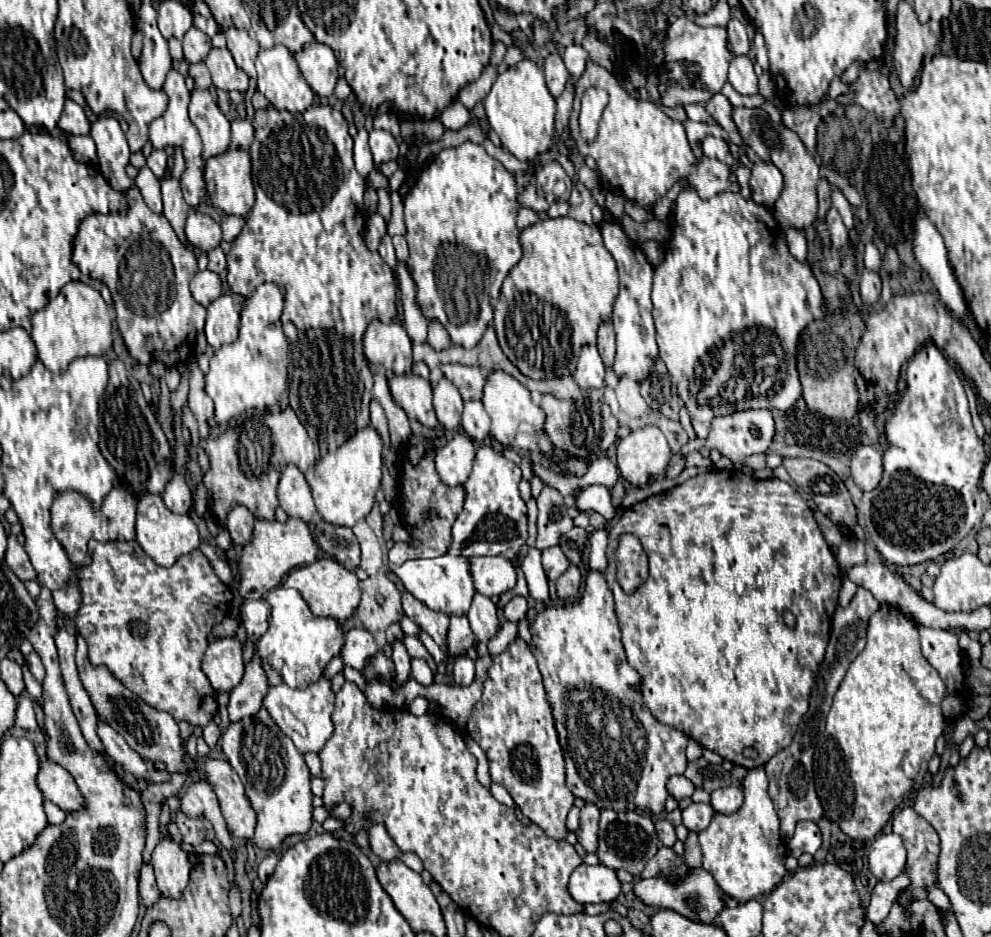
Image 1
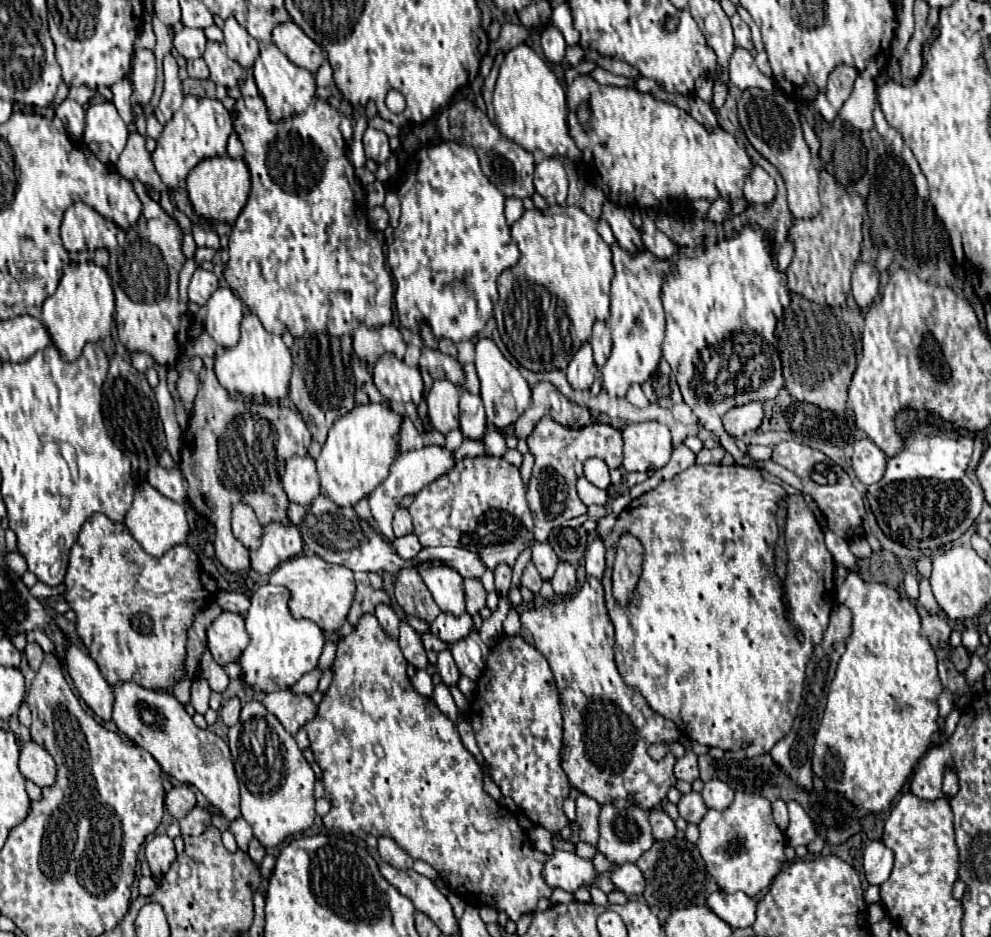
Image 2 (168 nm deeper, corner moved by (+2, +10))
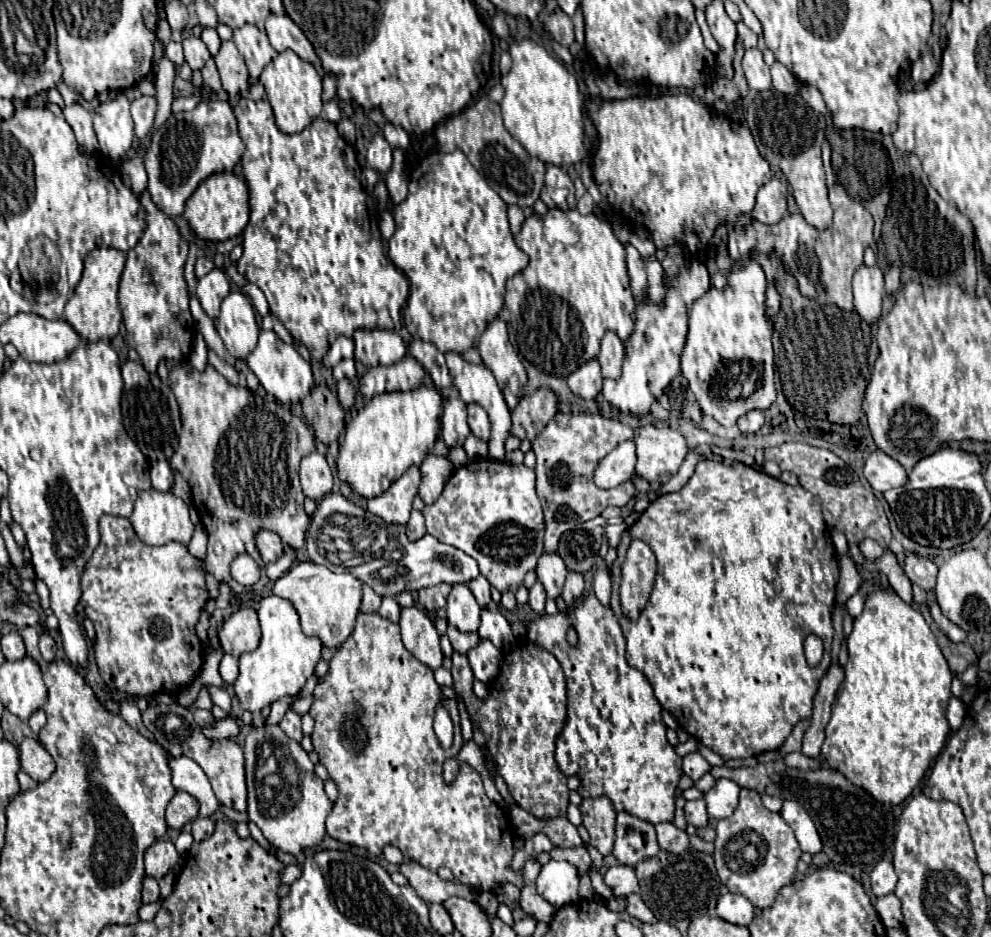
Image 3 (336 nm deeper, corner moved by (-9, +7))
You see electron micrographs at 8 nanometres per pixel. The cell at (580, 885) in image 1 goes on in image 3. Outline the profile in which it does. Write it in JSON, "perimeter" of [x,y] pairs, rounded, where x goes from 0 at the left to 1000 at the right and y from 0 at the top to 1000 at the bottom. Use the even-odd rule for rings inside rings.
{"perimeter":[[[556,918],[546,924],[542,935],[542,954],[560,969],[568,969],[584,961],[584,935],[574,920]]]}

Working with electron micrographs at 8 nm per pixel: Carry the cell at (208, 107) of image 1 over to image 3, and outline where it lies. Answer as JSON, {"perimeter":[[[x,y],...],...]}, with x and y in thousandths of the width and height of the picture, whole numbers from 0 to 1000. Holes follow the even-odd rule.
{"perimeter":[[[203,107],[193,120],[175,120],[171,128],[152,143],[152,156],[144,173],[150,188],[148,205],[160,224],[171,233],[179,233],[201,194],[219,184],[233,184],[245,162],[247,154],[241,147],[231,109]]]}

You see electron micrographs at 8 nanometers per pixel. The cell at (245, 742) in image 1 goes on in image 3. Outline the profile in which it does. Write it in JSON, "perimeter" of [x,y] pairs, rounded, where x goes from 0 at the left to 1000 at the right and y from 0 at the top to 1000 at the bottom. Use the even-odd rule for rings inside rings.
{"perimeter":[[[257,775],[247,790],[249,826],[249,871],[261,882],[265,892],[282,907],[302,914],[306,907],[322,903],[328,892],[328,873],[336,858],[326,843],[326,832],[316,824],[316,813],[302,792],[290,788],[282,775]]]}

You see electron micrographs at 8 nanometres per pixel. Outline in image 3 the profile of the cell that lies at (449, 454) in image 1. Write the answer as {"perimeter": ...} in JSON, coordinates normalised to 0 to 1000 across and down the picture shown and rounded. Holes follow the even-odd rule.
{"perimeter":[[[413,499],[384,529],[372,531],[370,544],[391,557],[411,559],[415,546],[415,534],[421,527],[423,512],[425,512],[423,499]]]}

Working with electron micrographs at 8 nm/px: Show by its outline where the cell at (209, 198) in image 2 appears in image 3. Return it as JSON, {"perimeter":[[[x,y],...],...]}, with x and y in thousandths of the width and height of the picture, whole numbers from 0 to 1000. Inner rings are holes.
{"perimeter":[[[223,184],[223,186],[211,188],[209,192],[205,192],[201,196],[201,201],[189,213],[185,231],[191,237],[193,245],[199,250],[199,254],[203,254],[203,256],[227,258],[227,256],[243,250],[251,235],[247,192],[239,190],[235,184]]]}

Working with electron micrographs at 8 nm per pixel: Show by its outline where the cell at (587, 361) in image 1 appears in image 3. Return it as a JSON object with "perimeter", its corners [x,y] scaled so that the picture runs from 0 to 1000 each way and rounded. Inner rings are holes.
{"perimeter":[[[600,382],[590,386],[584,395],[572,401],[574,416],[588,427],[598,427],[606,418],[606,408],[608,408],[608,401],[606,401],[604,386]]]}

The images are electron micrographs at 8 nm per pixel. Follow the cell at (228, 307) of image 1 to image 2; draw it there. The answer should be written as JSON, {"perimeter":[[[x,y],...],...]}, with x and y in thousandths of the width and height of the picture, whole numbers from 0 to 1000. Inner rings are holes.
{"perimeter":[[[220,306],[208,323],[210,336],[206,351],[222,370],[234,370],[242,362],[242,343],[246,336],[246,323],[242,317],[230,308]]]}

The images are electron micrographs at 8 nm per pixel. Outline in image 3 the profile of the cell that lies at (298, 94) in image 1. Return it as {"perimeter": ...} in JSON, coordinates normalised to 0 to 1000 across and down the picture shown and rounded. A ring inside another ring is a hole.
{"perimeter":[[[288,53],[288,55],[280,58],[273,64],[273,68],[266,73],[261,85],[267,94],[271,111],[277,120],[280,137],[284,141],[288,141],[288,143],[304,141],[318,126],[322,126],[322,120],[324,120],[324,81],[316,73],[316,68],[304,64],[296,53]]]}

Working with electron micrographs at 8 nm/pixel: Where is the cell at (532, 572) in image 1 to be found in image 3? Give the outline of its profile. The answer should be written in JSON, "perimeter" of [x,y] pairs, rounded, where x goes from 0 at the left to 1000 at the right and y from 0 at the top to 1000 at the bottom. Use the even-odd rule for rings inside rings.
{"perimeter":[[[540,623],[536,630],[534,630],[534,647],[540,655],[548,655],[550,651],[550,632],[548,632],[548,623]]]}

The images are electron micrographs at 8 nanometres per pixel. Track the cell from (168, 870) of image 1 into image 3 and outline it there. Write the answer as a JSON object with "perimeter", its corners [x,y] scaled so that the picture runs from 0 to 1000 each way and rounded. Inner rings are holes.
{"perimeter":[[[173,896],[156,899],[146,909],[146,933],[156,939],[162,939],[179,922],[179,918],[181,911]]]}

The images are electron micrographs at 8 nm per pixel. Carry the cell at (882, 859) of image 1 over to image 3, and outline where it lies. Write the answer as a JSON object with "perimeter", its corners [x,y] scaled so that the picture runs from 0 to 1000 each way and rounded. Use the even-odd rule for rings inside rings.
{"perimeter":[[[895,918],[885,920],[879,931],[879,952],[883,956],[899,954],[903,950],[903,943],[905,943],[905,935],[903,935],[901,922]]]}

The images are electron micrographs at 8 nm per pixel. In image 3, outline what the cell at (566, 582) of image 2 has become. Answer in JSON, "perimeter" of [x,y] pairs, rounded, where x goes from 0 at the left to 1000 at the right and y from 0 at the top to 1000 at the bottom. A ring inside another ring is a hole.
{"perimeter":[[[574,610],[572,621],[568,625],[568,632],[566,632],[566,638],[570,640],[572,647],[578,647],[588,636],[588,628],[590,628],[588,615],[584,615],[582,610]]]}

